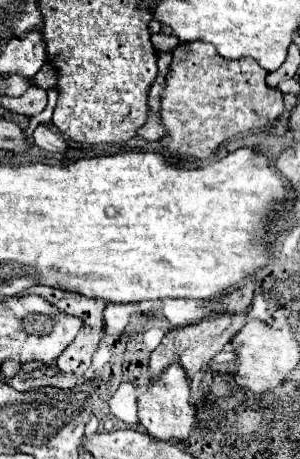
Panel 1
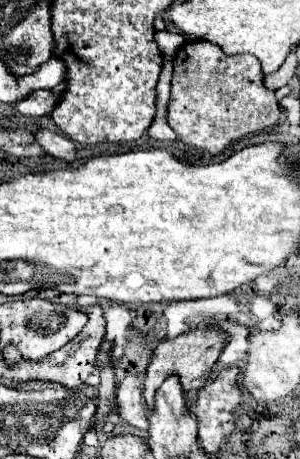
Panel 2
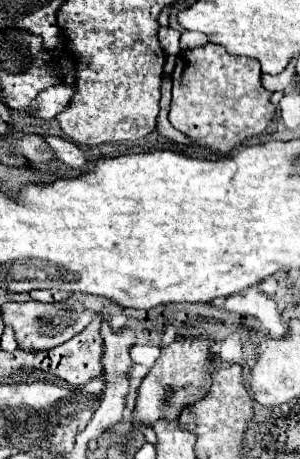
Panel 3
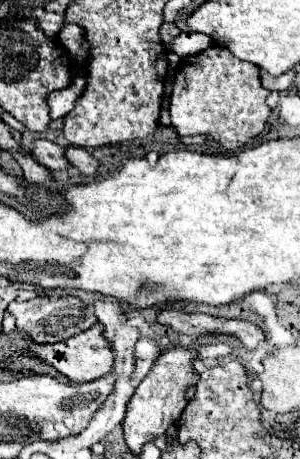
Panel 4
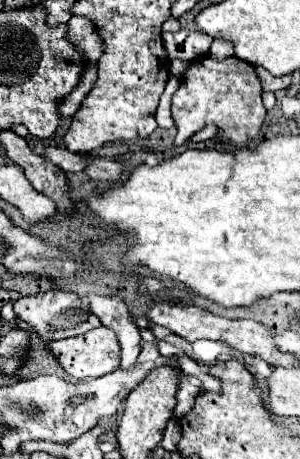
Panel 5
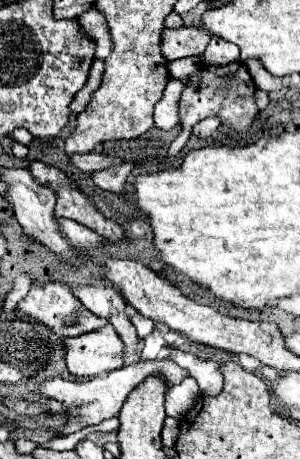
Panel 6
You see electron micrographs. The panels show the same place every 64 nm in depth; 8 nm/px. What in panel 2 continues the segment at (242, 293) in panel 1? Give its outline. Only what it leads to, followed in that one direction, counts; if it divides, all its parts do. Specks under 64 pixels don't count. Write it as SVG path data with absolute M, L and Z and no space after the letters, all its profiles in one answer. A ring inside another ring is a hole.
M188 330L188 332L184 332L172 340L160 342L158 348L154 350L154 360L148 366L146 380L144 380L144 404L146 404L146 408L154 410L154 394L162 386L162 382L172 374L176 374L180 378L184 394L188 394L190 390L204 388L224 344L226 344L226 332L222 332L222 330Z

